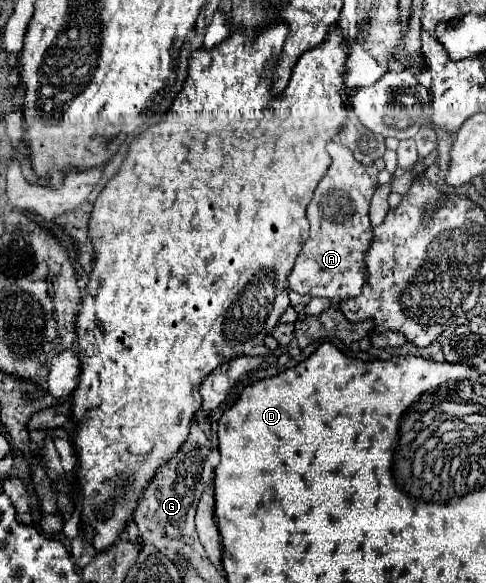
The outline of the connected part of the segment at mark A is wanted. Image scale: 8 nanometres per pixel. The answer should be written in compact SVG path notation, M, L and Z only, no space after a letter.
M336 141L328 143L328 153L332 157L332 165L318 183L308 205L310 237L288 273L288 289L298 295L340 301L358 297L364 279L368 279L364 251L368 251L368 243L372 243L368 207L372 193L378 187L378 169L374 165L358 163L352 151Z

